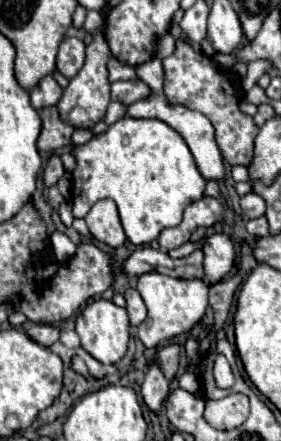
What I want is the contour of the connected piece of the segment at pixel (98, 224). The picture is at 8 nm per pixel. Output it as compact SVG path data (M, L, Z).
M100 200L96 202L90 212L86 214L86 224L88 224L88 230L90 234L112 246L112 248L118 248L120 244L124 244L126 236L124 236L124 230L122 230L122 224L120 224L120 216L118 216L118 208L114 204L114 200Z

